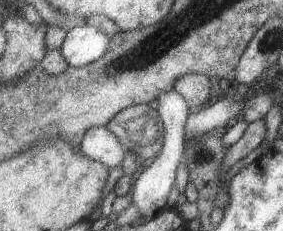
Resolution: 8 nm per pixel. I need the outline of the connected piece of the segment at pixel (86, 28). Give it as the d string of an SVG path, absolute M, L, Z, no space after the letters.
M86 23L81 27L75 26L66 33L60 49L68 59L69 66L82 68L103 56L116 35Z

